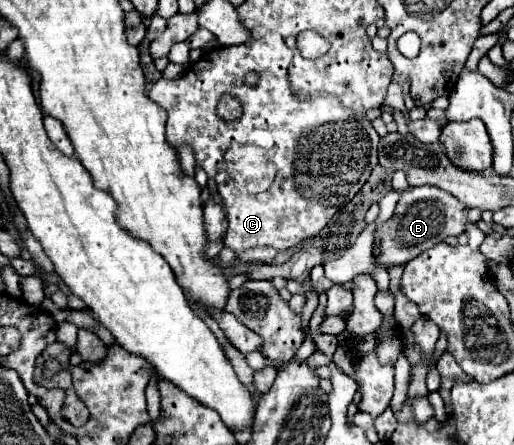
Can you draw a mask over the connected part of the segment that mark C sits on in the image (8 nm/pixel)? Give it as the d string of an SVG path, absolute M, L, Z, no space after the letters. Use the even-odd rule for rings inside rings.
M268 33L264 37L258 37L258 39L250 39L246 43L240 43L240 45L232 45L232 47L214 47L214 49L208 49L202 59L194 65L188 67L188 71L180 77L180 79L174 79L174 81L168 81L168 79L160 79L152 85L150 89L150 99L156 101L160 107L164 107L168 111L168 123L166 123L166 137L168 137L168 143L178 149L180 143L188 143L192 149L194 149L194 155L196 155L196 163L200 167L204 167L204 171L208 173L208 177L216 177L218 175L218 193L222 195L224 199L224 205L226 205L226 213L228 213L228 231L224 235L224 245L230 247L236 255L240 255L244 249L248 247L264 247L264 245L272 245L274 249L278 251L286 251L294 245L298 245L300 241L308 239L308 237L316 237L326 225L328 221L334 217L334 213L338 213L344 205L348 205L348 201L354 199L354 195L362 189L362 185L366 183L366 179L370 177L372 169L376 167L378 163L378 155L376 155L376 149L378 149L378 133L374 131L372 123L368 119L360 119L356 117L350 109L346 109L336 97L332 95L326 95L326 93L314 93L314 95L302 95L302 93L296 93L292 87L290 87L290 79L288 79L288 67L292 63L292 51L284 45L282 37L278 33ZM248 73L256 73L258 75L258 83L254 87L250 87L246 83L246 75ZM222 95L232 95L236 97L240 103L242 103L242 117L238 121L220 121L218 119L218 99Z

